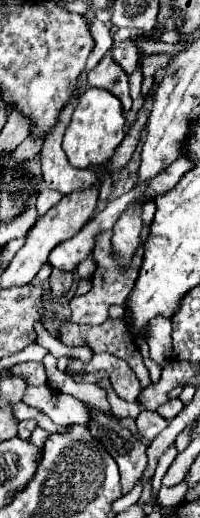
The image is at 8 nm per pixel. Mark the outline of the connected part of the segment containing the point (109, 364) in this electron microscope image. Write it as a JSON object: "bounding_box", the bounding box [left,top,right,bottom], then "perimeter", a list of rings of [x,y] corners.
{"bounding_box":[69,353,141,401],"perimeter":[[[93,353],[93,359],[91,363],[83,363],[81,359],[71,359],[69,363],[69,369],[75,371],[75,369],[85,369],[87,373],[91,371],[107,371],[109,373],[109,379],[113,383],[113,389],[117,391],[117,395],[125,401],[137,401],[139,393],[141,393],[141,385],[135,377],[135,373],[131,371],[131,367],[127,365],[127,361],[115,357],[115,355],[99,355],[99,353]]]}

